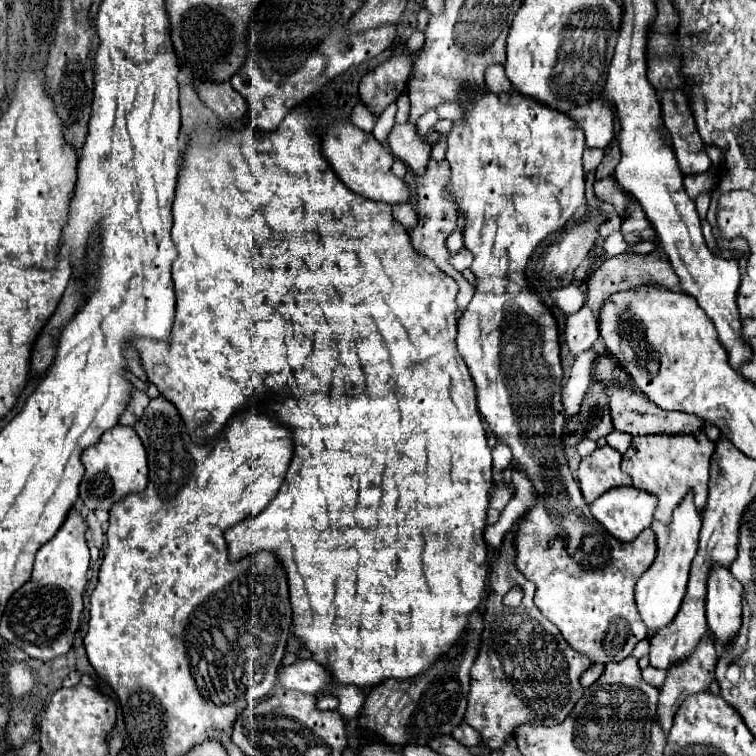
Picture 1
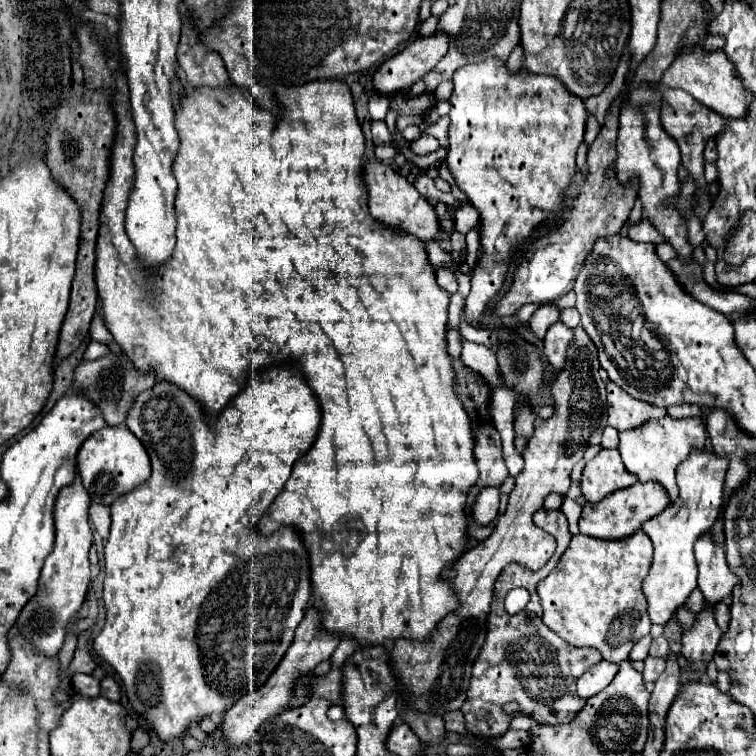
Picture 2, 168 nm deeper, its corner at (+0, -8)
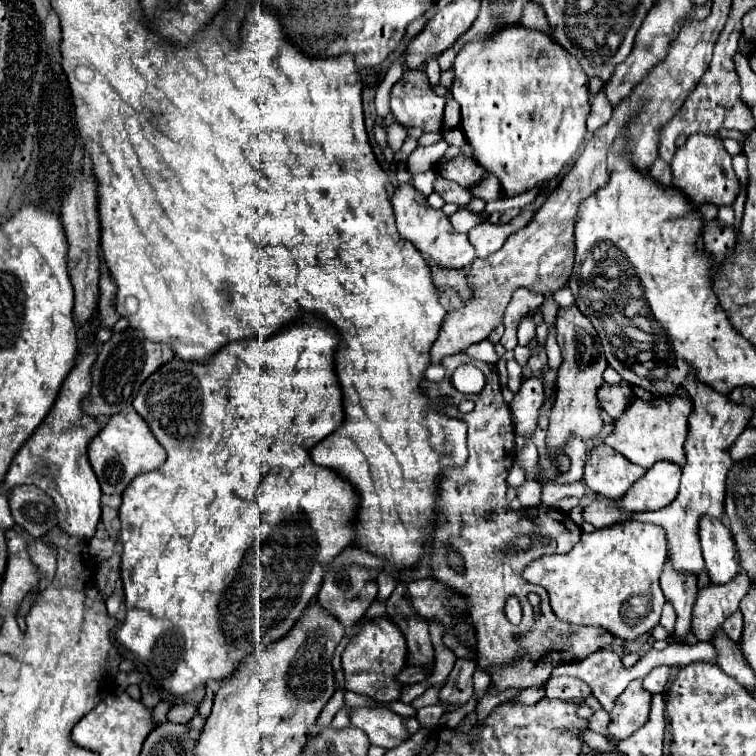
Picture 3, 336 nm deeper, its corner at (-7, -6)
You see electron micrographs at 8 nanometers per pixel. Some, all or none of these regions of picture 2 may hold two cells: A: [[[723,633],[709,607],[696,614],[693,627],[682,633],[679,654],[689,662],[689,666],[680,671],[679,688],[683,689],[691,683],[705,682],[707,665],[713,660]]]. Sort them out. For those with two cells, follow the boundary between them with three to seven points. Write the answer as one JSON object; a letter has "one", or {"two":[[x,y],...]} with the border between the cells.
{"A":"one"}

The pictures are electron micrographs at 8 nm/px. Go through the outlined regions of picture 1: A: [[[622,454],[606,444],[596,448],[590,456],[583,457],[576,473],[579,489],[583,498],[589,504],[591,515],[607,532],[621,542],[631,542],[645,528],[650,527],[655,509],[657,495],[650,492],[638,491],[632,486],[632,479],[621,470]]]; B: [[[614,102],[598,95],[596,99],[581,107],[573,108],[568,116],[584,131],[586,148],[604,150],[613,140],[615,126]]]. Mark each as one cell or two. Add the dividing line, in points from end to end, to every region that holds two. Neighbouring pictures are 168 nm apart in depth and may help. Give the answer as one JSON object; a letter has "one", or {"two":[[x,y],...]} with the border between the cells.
{"A":{"two":[[631,485],[611,487],[589,505]]},"B":"one"}

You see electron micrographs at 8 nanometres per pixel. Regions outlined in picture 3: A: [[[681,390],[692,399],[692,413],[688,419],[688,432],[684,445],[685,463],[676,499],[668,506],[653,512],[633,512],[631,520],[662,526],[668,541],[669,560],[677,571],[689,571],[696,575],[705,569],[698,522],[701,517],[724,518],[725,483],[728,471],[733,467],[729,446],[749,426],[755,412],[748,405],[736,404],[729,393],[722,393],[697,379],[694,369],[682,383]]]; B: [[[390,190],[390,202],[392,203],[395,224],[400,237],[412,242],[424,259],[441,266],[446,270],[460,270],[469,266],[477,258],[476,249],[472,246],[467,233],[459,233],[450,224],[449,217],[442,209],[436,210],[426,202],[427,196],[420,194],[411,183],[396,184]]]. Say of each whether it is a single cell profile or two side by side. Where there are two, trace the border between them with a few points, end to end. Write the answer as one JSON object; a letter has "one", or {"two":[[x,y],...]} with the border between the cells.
{"A":"one","B":"one"}

